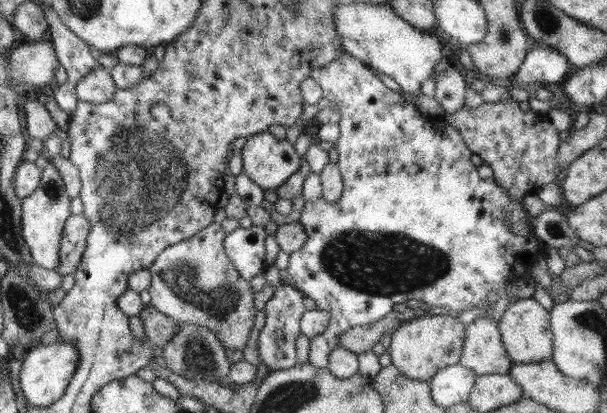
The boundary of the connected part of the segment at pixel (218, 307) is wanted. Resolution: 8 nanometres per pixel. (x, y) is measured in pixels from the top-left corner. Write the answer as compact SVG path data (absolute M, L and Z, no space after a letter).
M214 221L194 236L164 248L147 270L152 275L150 304L179 323L211 330L222 346L244 350L256 319L251 284L236 271L223 245L226 232Z

